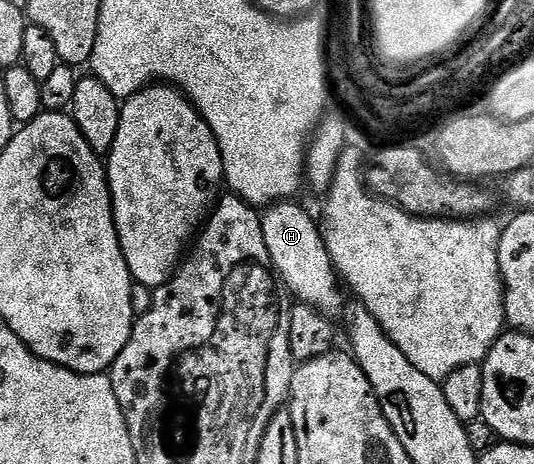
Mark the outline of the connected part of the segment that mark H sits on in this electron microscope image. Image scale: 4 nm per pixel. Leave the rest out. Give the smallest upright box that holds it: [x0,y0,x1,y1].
[260,201,343,317]

